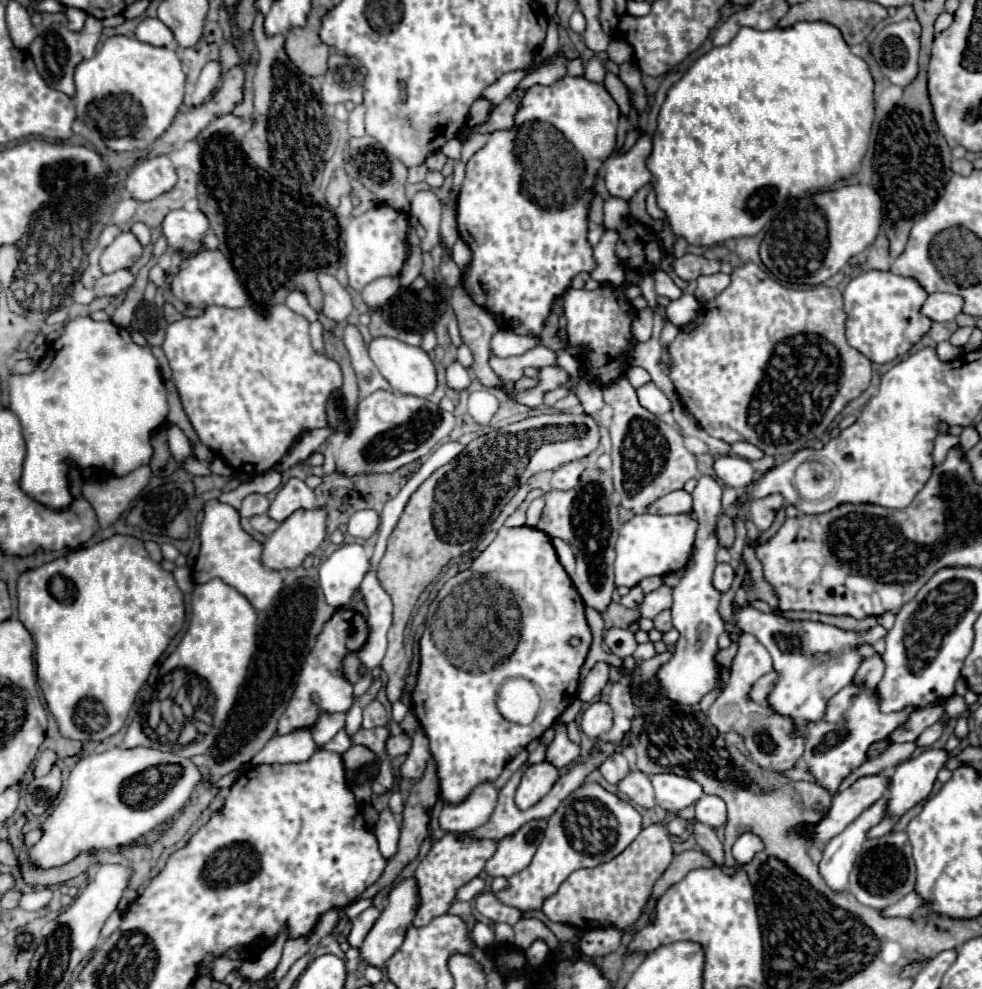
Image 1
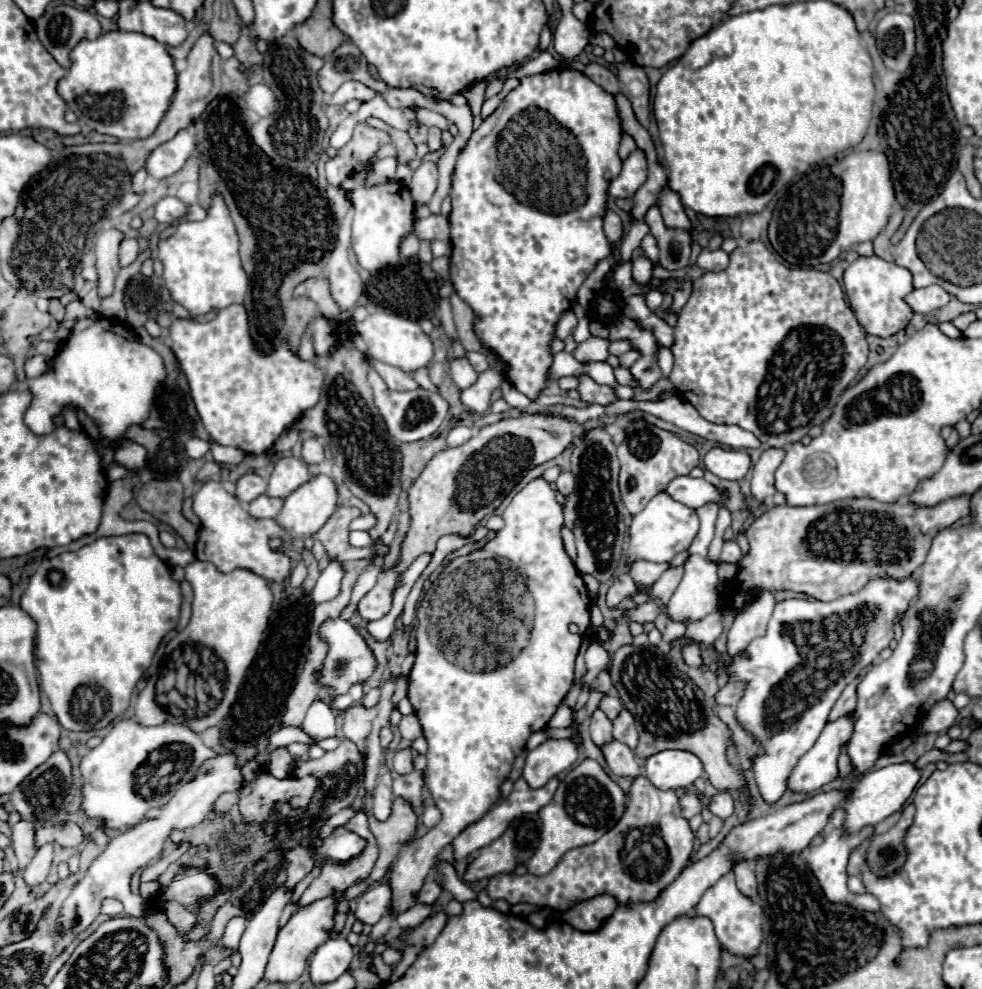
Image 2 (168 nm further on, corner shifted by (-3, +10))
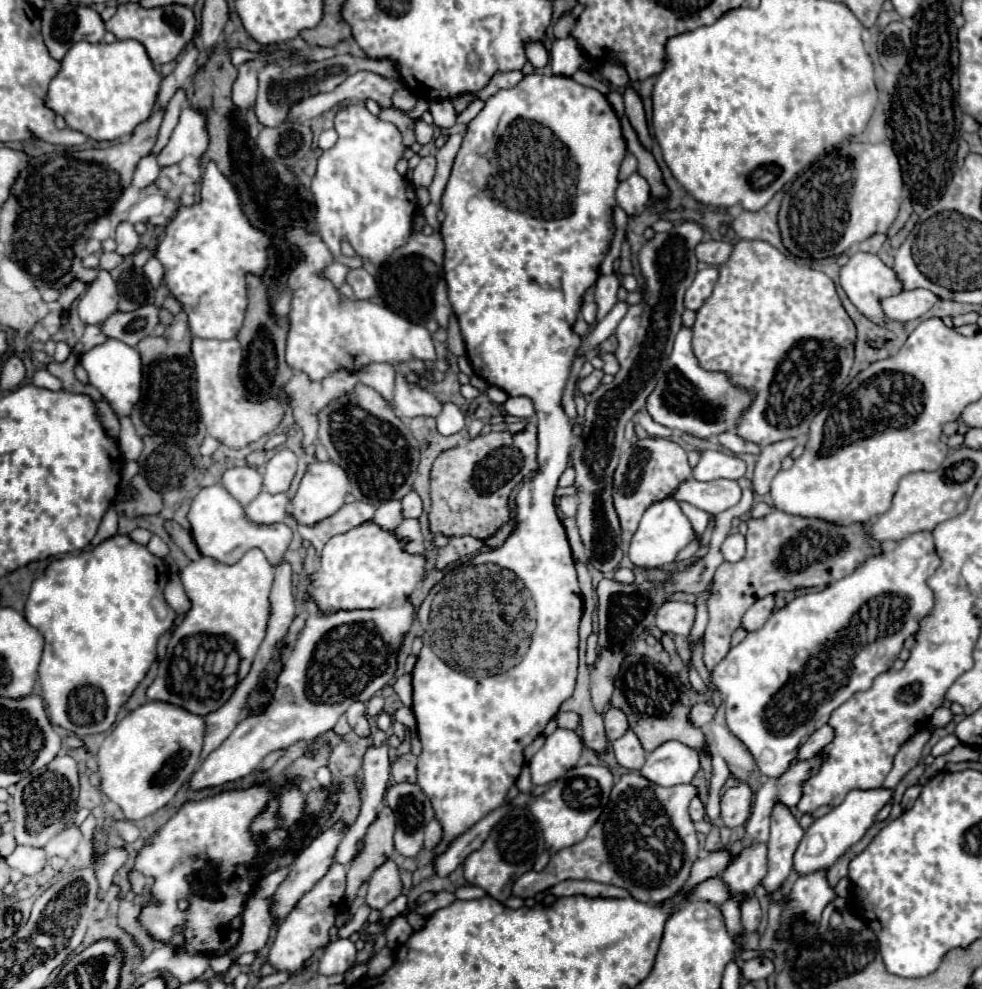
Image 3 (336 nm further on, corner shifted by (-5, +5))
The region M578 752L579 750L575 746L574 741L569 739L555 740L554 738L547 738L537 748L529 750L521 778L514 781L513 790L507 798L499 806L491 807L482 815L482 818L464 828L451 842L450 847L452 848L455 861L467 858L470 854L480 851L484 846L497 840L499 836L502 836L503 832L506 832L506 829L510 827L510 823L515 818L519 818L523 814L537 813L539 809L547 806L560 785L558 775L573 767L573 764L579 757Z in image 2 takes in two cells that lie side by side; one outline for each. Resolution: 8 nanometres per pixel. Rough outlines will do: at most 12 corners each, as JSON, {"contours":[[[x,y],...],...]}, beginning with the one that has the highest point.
{"contours":[[[574,741],[529,750],[521,778],[536,790],[579,757]],[[558,776],[542,788],[515,780],[499,806],[451,842],[455,861],[497,840],[515,818],[547,806]]]}

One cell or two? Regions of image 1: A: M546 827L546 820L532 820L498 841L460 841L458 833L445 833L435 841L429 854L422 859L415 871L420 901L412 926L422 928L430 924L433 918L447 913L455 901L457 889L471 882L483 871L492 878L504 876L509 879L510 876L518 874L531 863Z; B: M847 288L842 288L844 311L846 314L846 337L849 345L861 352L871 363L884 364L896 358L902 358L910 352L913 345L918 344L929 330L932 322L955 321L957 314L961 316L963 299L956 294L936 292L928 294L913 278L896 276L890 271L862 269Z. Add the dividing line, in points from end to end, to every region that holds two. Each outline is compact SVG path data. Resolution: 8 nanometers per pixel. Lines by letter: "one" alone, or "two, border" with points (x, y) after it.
A: two, border (497, 841), (494, 852), (484, 864), (484, 870)
B: two, border (927, 295), (919, 307), (919, 311), (932, 321)

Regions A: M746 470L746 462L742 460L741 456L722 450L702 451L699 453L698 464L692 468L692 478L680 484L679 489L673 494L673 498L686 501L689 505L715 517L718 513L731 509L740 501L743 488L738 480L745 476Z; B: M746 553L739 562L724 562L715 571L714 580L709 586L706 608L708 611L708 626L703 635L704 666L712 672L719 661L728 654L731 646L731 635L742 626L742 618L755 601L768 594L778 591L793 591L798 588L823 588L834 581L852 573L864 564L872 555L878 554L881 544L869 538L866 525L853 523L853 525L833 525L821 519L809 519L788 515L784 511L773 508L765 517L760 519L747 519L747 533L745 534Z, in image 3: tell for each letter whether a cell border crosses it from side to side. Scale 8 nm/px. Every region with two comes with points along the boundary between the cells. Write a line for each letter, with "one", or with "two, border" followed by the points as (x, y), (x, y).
A: two, border (692, 478), (702, 481), (720, 477), (737, 480)
B: one

